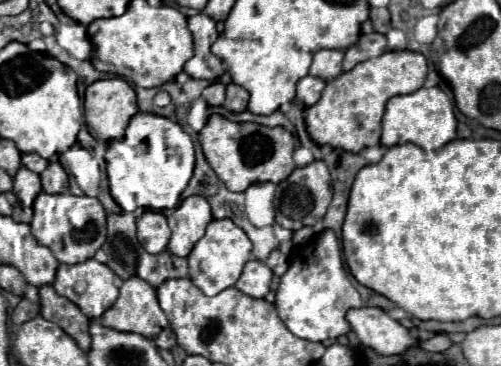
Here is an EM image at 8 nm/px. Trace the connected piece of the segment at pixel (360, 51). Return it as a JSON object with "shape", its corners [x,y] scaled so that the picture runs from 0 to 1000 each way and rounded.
{"shape":[[[725,93],[717,115],[701,131],[689,137],[689,164],[685,164],[685,191],[709,186],[717,169],[737,164],[745,153],[756,153],[772,137],[772,104],[764,93]]]}

